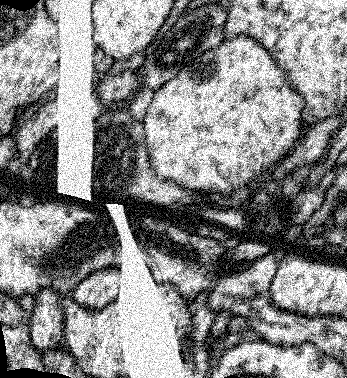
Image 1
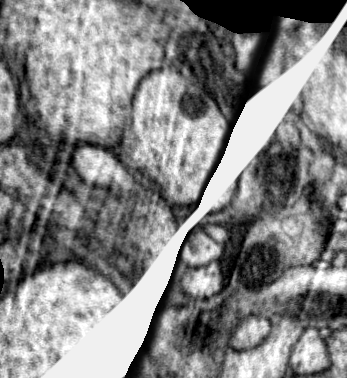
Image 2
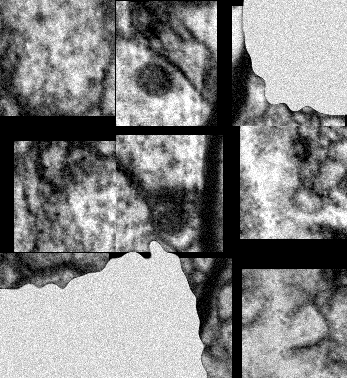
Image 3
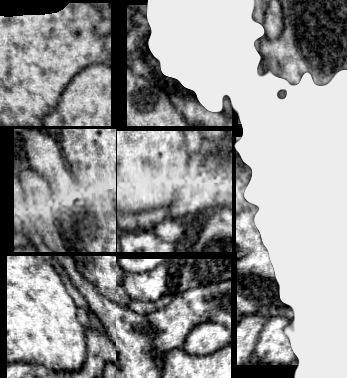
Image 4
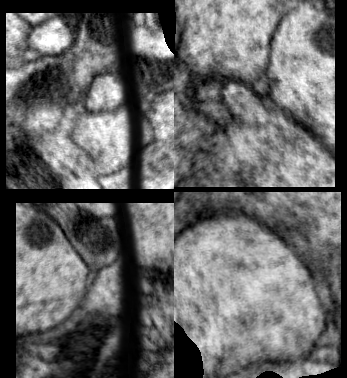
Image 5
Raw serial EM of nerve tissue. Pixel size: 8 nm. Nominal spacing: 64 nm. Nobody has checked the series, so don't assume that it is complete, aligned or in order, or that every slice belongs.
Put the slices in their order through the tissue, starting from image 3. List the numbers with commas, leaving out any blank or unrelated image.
3, 5, 2, 4, 1

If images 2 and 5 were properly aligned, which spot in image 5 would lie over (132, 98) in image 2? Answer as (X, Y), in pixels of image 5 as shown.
(271, 38)

